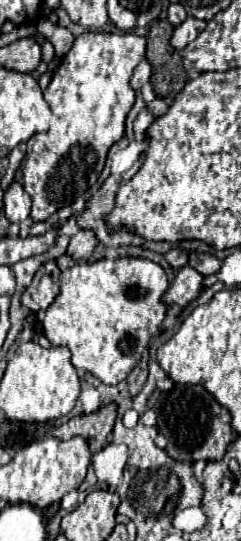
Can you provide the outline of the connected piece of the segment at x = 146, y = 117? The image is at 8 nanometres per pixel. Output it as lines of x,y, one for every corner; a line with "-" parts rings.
143,107
141,113
135,119
135,135
137,135
139,141
143,141
143,131
151,125
151,121
153,121
153,115
151,115
149,107

